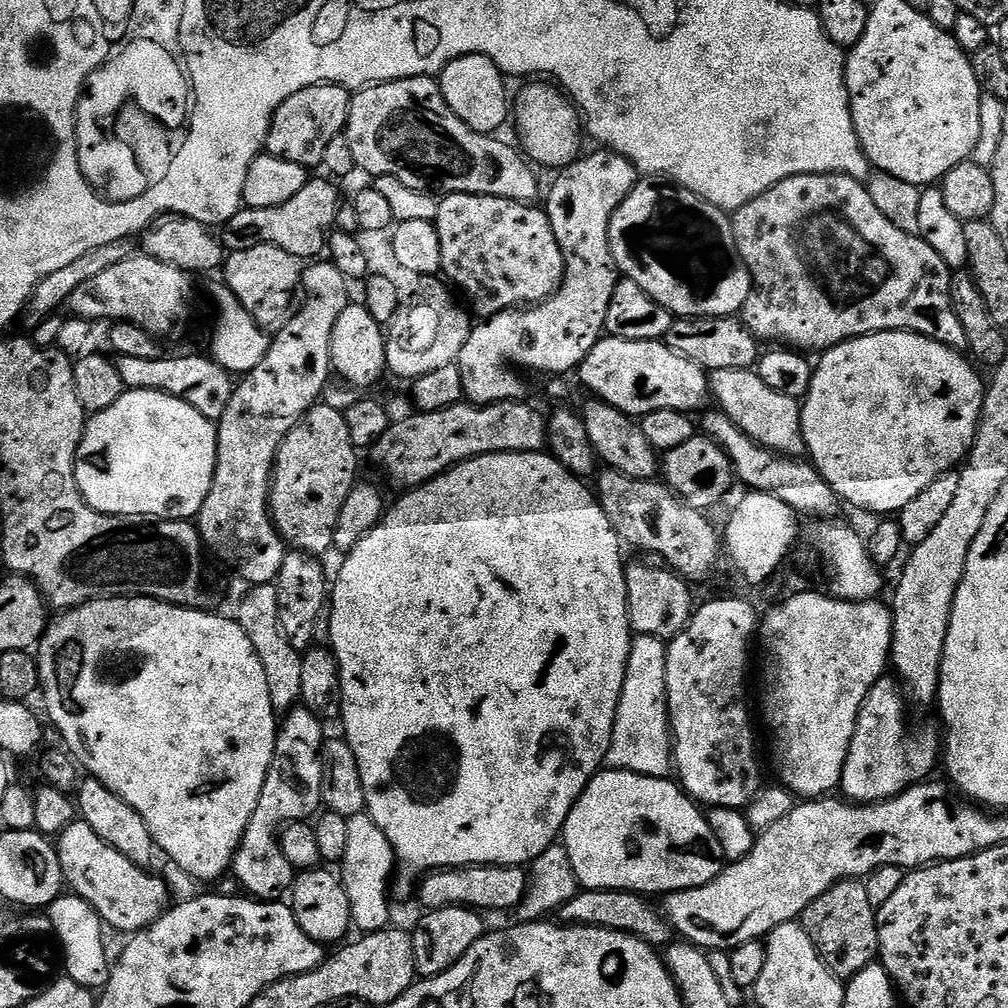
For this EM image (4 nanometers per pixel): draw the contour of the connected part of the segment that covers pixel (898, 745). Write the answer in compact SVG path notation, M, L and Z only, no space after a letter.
M882 678L878 681L862 702L854 738L850 742L850 750L846 754L846 762L840 779L839 791L843 799L861 806L879 804L881 800L892 800L913 784L927 781L931 777L928 775L938 768L942 760L942 740L937 733L935 736L932 732L908 732L908 720L904 717L905 693L895 679L892 679L893 681L888 679Z

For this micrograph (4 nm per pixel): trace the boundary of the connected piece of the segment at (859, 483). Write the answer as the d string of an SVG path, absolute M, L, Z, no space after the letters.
M875 332L873 336L859 336L853 340L846 340L834 348L827 349L824 356L815 365L812 374L812 385L807 396L802 401L800 410L800 425L804 431L804 447L810 457L810 463L822 474L845 505L853 504L864 512L884 512L880 514L898 514L930 482L934 482L942 474L953 471L957 466L963 465L972 444L976 441L976 431L980 425L980 415L984 409L986 384L980 381L975 372L973 361L967 355L961 354L955 348L942 346L942 342L932 340L928 336L920 336L917 332Z

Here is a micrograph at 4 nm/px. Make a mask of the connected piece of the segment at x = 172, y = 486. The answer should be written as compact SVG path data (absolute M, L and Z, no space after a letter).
M133 388L126 390L110 410L102 410L95 413L85 423L84 437L80 443L80 448L76 451L76 481L80 487L80 493L84 495L84 501L95 512L104 512L108 516L123 516L125 518L155 518L161 520L187 520L199 517L202 510L202 502L206 502L206 494L210 494L210 486L214 478L216 469L216 437L218 428L213 421L207 420L194 406L190 406L184 400L179 400L173 396L168 396L165 392L151 392L150 390L138 390Z

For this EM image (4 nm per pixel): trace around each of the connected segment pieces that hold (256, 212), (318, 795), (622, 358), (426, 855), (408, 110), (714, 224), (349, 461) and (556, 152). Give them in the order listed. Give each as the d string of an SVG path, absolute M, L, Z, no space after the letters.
M310 178L290 202L282 202L282 206L269 208L241 207L234 218L230 218L222 226L222 244L229 253L251 250L263 244L272 244L279 250L295 256L300 262L312 262L323 257L329 237L336 228L338 210L342 203L340 192L331 179L316 180Z
M303 706L292 708L283 717L282 727L279 729L276 738L274 758L272 759L266 782L262 786L262 794L258 798L258 806L254 806L254 814L246 826L242 842L236 848L236 858L233 860L230 869L231 875L236 875L237 882L245 888L241 889L249 897L265 902L280 902L291 893L292 885L296 883L298 873L296 869L290 866L290 862L286 862L286 854L282 854L280 849L279 835L285 824L311 821L321 811L324 799L322 782L324 781L325 765L322 757L324 755L326 733L324 733L324 728L320 724L323 724L321 717Z
M605 335L596 343L594 350L586 354L578 369L579 376L581 382L592 391L589 393L593 397L633 418L654 414L654 410L696 414L710 400L709 373L659 340L634 342Z
M542 451L542 452L491 452L491 453L490 453L490 454L486 454L486 455L485 455L485 456L476 456L476 457L475 457L475 458L473 458L473 460L464 460L464 461L462 461L462 463L460 463L460 464L455 464L455 466L454 466L454 467L452 467L452 468L450 468L450 469L448 469L448 471L446 471L446 472L443 472L443 474L441 474L441 475L440 475L440 476L436 476L436 477L435 477L435 478L433 478L433 480L431 480L431 481L430 481L430 482L429 482L429 484L422 484L422 485L420 485L420 487L418 487L418 488L414 488L414 489L411 489L411 490L408 490L408 491L405 491L405 492L404 492L404 493L403 493L403 495L404 495L404 497L402 497L402 498L401 498L401 500L400 500L400 501L398 501L398 502L397 502L397 504L396 504L396 505L394 505L394 506L393 506L393 508L392 508L392 505L391 505L391 507L389 507L389 508L388 508L388 509L387 509L387 511L385 511L385 513L384 513L384 515L383 515L383 516L381 516L381 518L380 518L380 521L379 521L379 522L378 522L378 526L377 526L377 527L376 527L376 528L375 528L375 529L374 529L374 530L370 530L370 534L366 534L366 538L362 538L362 542L358 542L358 546L354 546L354 550L353 550L353 551L352 551L352 552L350 552L350 553L347 553L347 556L346 556L346 559L345 559L345 560L348 560L348 561L346 561L346 562L345 562L345 564L344 564L344 565L342 565L342 566L341 566L341 568L340 568L340 573L338 573L338 574L337 574L337 576L334 576L334 583L333 583L333 584L332 584L332 585L331 585L331 588L330 588L330 615L329 615L329 616L328 616L328 617L327 617L327 620L326 620L326 632L327 632L327 628L328 628L328 640L329 640L329 641L328 641L328 640L327 640L327 643L328 643L328 644L329 644L329 645L330 645L330 647L331 647L331 649L332 649L332 653L333 653L333 654L334 654L334 655L336 655L336 661L337 661L337 662L338 662L338 666L339 666L339 667L340 667L340 716L341 716L341 717L342 717L342 721L343 721L343 720L344 720L344 732L345 732L345 733L344 733L344 732L343 732L343 735L344 735L344 736L345 736L345 737L346 737L346 739L347 739L347 742L348 742L348 744L349 744L349 745L350 745L350 746L351 746L351 748L352 748L352 749L353 749L353 750L354 750L354 758L358 758L358 770L359 770L359 771L360 771L360 773L361 773L361 774L362 774L362 786L363 786L363 787L364 787L364 789L365 789L365 790L366 790L366 812L367 812L367 815L369 815L369 816L371 816L371 818L372 818L372 820L373 820L373 821L374 821L374 823L375 823L375 824L376 824L376 825L377 825L377 826L379 826L379 827L380 827L380 829L381 829L381 830L382 830L382 834L386 834L386 838L387 838L387 839L388 839L388 841L389 841L389 842L390 842L390 846L391 846L391 847L392 847L392 848L393 848L393 849L394 849L394 850L395 850L395 852L396 852L396 858L397 858L397 861L398 861L398 876L401 876L401 878L402 878L402 879L404 879L404 880L412 880L412 879L414 879L414 878L415 878L415 876L416 876L416 875L418 875L418 876L417 876L417 877L419 877L419 876L420 876L420 875L421 875L421 874L431 874L431 873L433 873L433 872L435 872L435 871L437 871L437 870L447 870L447 869L450 869L450 868L474 868L474 867L477 867L477 866L495 866L495 867L497 867L497 868L514 868L514 867L517 867L517 866L528 866L528 865L531 865L531 864L532 864L532 863L533 863L533 861L534 861L534 860L536 860L536 859L538 859L538 857L539 857L539 856L540 856L540 855L542 855L542 854L543 854L543 852L544 852L544 851L546 851L546 849L547 849L547 848L548 848L548 847L550 847L550 846L552 846L552 845L555 845L555 844L556 844L556 843L557 843L557 840L558 840L558 837L559 837L559 836L560 836L560 835L561 835L561 833L563 833L563 831L564 831L564 823L565 823L565 822L566 822L566 818L567 818L567 817L568 817L568 815L569 815L569 814L570 814L570 810L571 810L571 809L572 809L572 808L573 808L573 806L575 806L575 805L576 805L576 803L577 803L577 802L578 802L578 798L579 798L579 797L580 797L580 795L581 795L581 794L582 794L582 793L583 793L583 792L584 792L584 787L586 787L586 785L587 785L587 784L588 784L588 783L590 783L590 781L592 781L592 778L593 778L593 776L595 776L595 775L596 775L596 773L597 773L597 772L599 772L599 771L601 771L601 768L602 768L602 765L603 765L603 764L604 764L604 759L605 759L605 758L606 758L606 754L607 754L607 753L608 753L608 747L609 747L609 746L610 746L610 738L611 738L611 737L612 737L612 731L613 731L613 730L614 730L614 718L615 718L615 717L616 717L616 711L617 711L617 710L618 710L618 702L619 702L619 701L620 701L620 699L621 699L621 698L622 698L622 686L623 686L623 685L624 685L624 679L625 679L625 678L626 678L626 666L627 666L627 665L628 665L628 659L629 659L629 658L630 658L630 646L631 646L631 645L632 645L632 638L633 638L633 635L634 635L634 633L633 633L633 630L632 630L632 623L631 623L631 622L630 622L630 618L629 618L629 617L628 617L628 599L627 599L627 598L626 598L626 578L625 578L625 577L624 577L624 570L625 570L625 567L626 567L626 564L625 564L625 561L623 561L623 562L622 562L622 561L620 561L620 548L621 548L621 549L622 549L622 541L621 541L621 538L620 538L620 536L619 536L619 534L617 534L617 532L616 532L616 531L615 531L615 530L613 530L613 528L612 528L612 523L611 523L611 522L610 522L610 518L606 518L606 510L602 510L602 506L601 506L601 505L600 505L600 502L599 502L599 500L597 500L597 499L596 499L596 494L595 494L595 491L593 491L593 489L592 489L592 488L591 488L591 487L589 487L589 485L588 485L588 488L587 488L587 486L586 486L586 485L584 485L584 484L587 484L587 483L585 483L585 481L584 481L584 480L583 480L583 479L581 479L581 477L579 477L579 476L575 476L575 474L573 474L573 472L571 472L571 471L570 471L570 470L566 470L566 469L565 469L565 468L563 468L563 466L562 466L562 465L561 465L561 464L560 464L560 463L558 463L558 461L556 461L556 459L554 459L554 458L553 458L553 457L552 457L552 456L551 456L551 454L549 454L549 453L548 453L548 452L547 452L547 451Z
M411 76L405 80L391 80L361 88L352 97L348 127L344 137L350 142L350 151L360 172L369 172L372 178L389 176L406 182L414 190L431 190L436 194L465 192L475 196L493 196L517 200L519 204L535 201L536 176L533 165L515 147L496 140L495 135L476 132L446 102L439 83L430 76Z
M644 178L634 186L622 206L614 210L608 231L610 250L617 269L627 279L638 282L654 302L670 310L676 318L698 316L731 316L743 313L746 298L750 298L752 279L736 249L736 239L729 213L698 198L681 184L660 178Z
M318 402L290 430L288 437L276 455L276 466L272 469L272 492L268 495L268 507L272 513L272 521L289 549L307 552L309 556L323 557L323 552L331 553L334 542L334 526L338 526L338 514L342 506L346 506L346 498L350 498L352 489L358 483L356 477L356 456L358 450L354 442L350 442L350 430L346 427L343 411L332 404Z
M528 82L520 93L514 96L514 124L520 135L519 147L533 165L559 170L570 166L582 155L582 117L575 104L555 83Z

